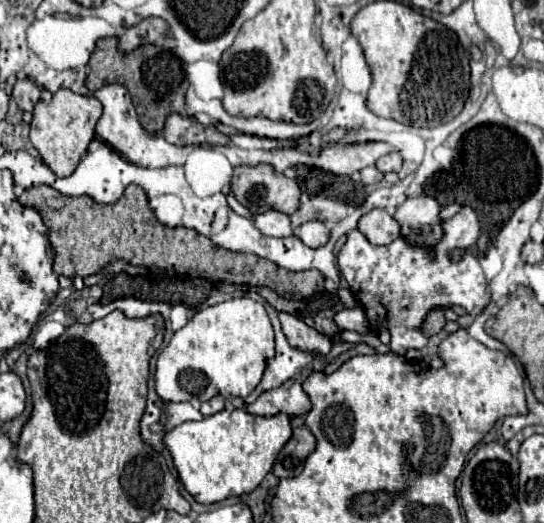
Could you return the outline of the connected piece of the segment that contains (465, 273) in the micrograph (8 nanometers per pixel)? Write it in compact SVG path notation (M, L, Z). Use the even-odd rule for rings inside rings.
M463 207L453 219L443 223L443 231L443 239L431 253L427 253L423 247L411 247L403 237L377 247L355 229L347 233L347 241L337 253L339 271L365 309L371 325L377 331L381 327L389 327L391 351L395 353L405 355L409 349L423 349L427 345L427 337L419 329L431 309L441 305L463 305L471 315L479 315L489 303L485 273L479 259L469 251L481 231L477 213L471 207Z

